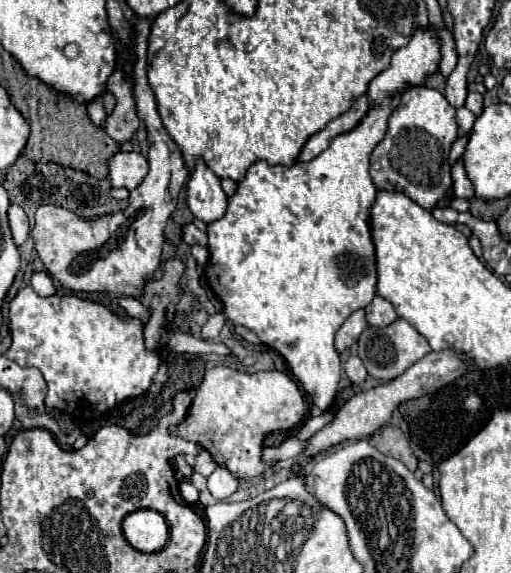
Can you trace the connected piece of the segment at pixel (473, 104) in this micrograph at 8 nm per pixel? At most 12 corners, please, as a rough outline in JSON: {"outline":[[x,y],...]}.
{"outline":[[469,93],[465,107],[475,115],[483,111],[483,95]]}

